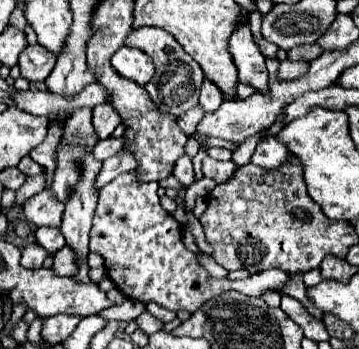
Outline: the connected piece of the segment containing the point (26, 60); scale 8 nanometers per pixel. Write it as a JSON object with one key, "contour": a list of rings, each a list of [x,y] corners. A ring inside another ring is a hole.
{"contour":[[[40,44],[26,46],[26,50],[20,54],[18,66],[22,70],[22,78],[26,78],[28,82],[42,82],[56,66],[56,56]]]}

